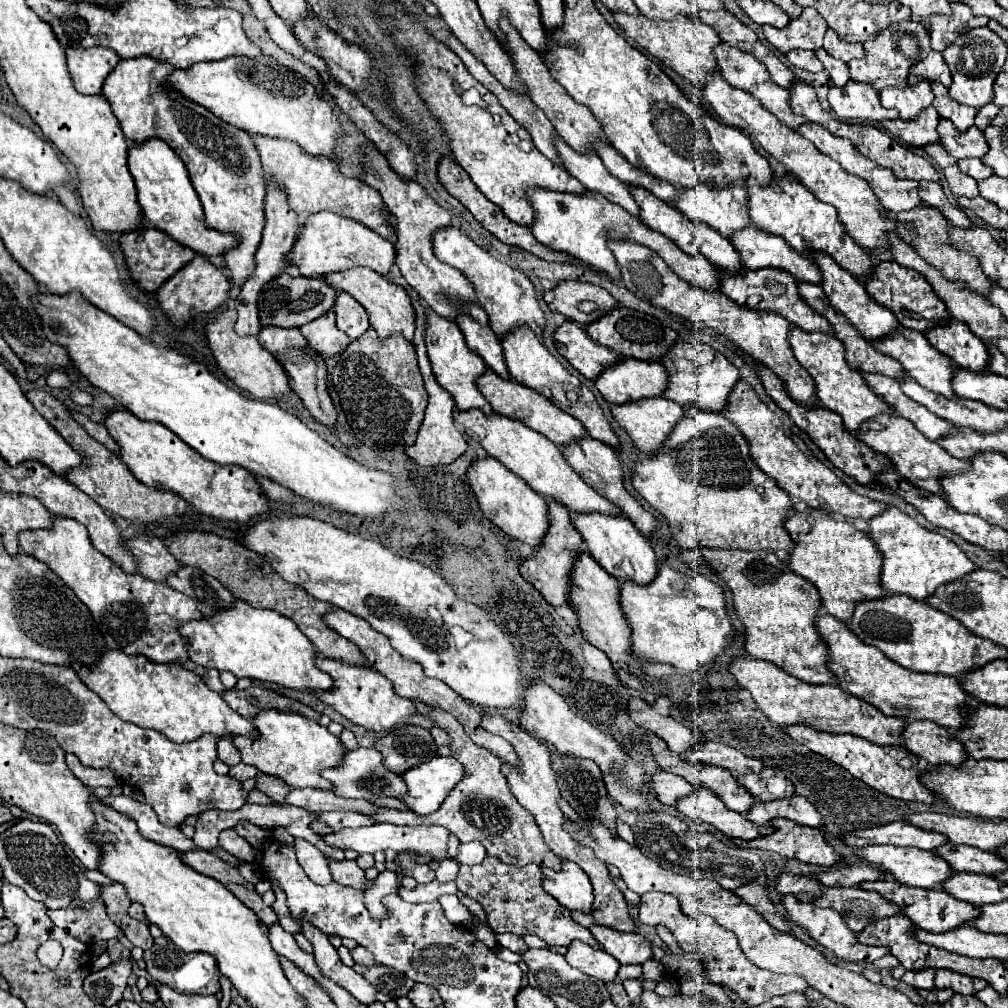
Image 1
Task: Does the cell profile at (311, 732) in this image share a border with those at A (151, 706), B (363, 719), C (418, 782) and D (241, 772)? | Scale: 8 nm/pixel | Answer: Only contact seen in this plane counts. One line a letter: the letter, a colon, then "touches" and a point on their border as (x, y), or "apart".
A: touches (248, 736)
B: apart
C: apart
D: touches (251, 765)

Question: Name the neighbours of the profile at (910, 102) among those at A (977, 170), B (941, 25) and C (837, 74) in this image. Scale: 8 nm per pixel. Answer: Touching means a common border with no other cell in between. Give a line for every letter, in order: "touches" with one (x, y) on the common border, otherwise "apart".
A: apart
B: apart
C: apart

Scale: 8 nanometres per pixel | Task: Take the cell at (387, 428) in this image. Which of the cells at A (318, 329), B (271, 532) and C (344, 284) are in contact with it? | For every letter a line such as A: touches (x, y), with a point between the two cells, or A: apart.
A: touches (344, 350)
B: apart
C: touches (390, 334)

